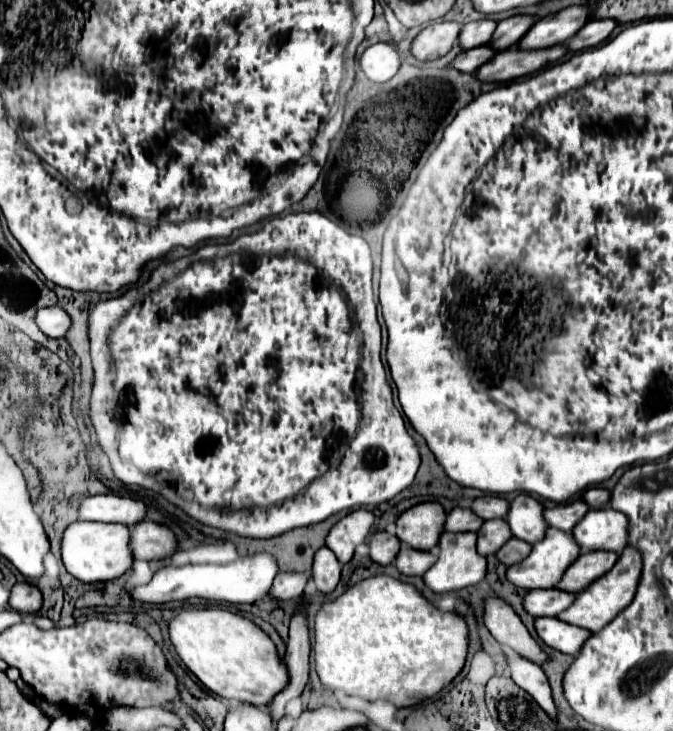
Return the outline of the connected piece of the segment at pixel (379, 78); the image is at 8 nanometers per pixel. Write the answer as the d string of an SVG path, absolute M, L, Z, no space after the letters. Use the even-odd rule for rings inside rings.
M374 43L360 57L360 69L372 83L386 83L396 75L400 57L390 43Z

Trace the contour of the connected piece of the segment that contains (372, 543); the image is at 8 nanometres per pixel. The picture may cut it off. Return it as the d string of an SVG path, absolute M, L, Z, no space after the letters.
M376 531L376 533L370 533L368 547L370 547L372 561L376 561L380 565L388 565L394 561L394 557L400 549L400 541L398 541L398 537L388 535L386 531Z

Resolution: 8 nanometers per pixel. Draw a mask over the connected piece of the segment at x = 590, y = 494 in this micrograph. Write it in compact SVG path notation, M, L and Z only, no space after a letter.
M592 487L592 489L584 491L584 495L582 495L582 501L592 509L602 509L604 505L608 505L608 499L610 499L610 491L602 489L602 487Z

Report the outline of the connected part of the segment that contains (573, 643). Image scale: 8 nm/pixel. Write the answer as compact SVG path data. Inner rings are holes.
M556 617L536 619L534 629L546 647L566 655L574 655L576 651L580 651L584 639L588 639L590 635L590 631L584 631L582 627L572 627L564 621L558 621Z

